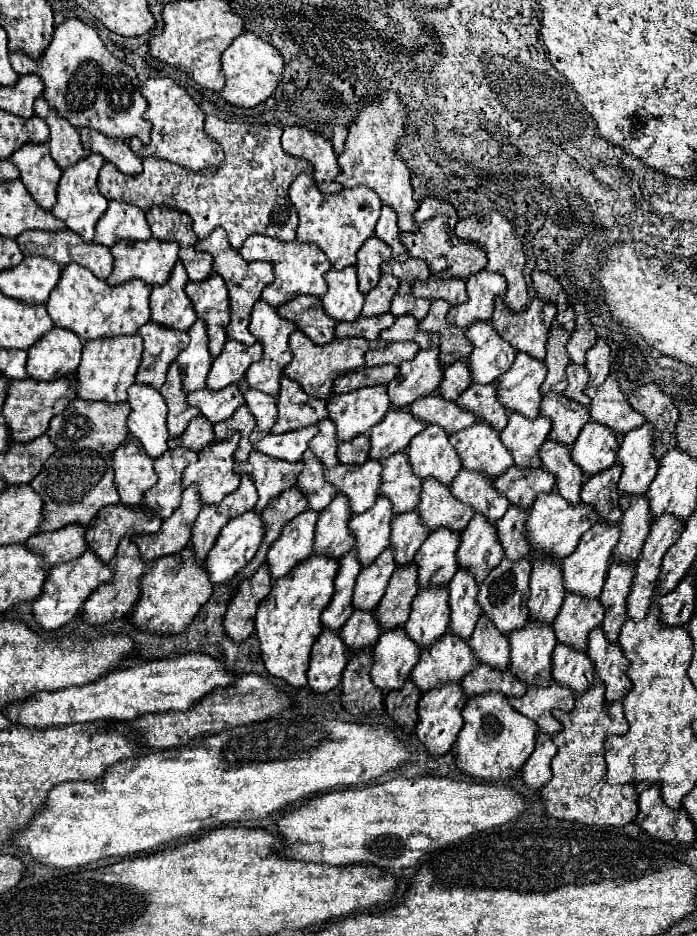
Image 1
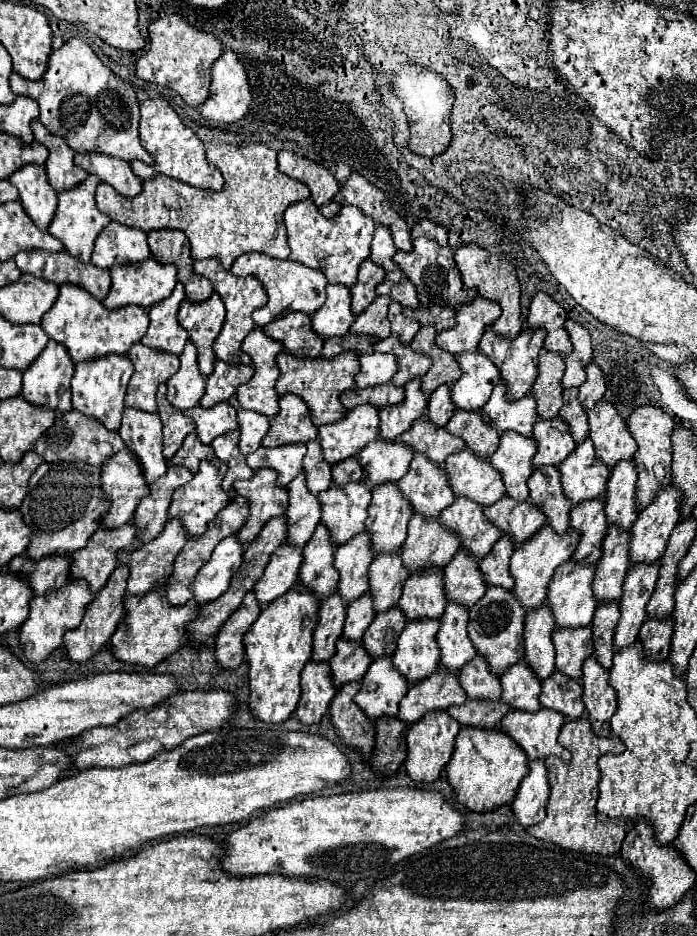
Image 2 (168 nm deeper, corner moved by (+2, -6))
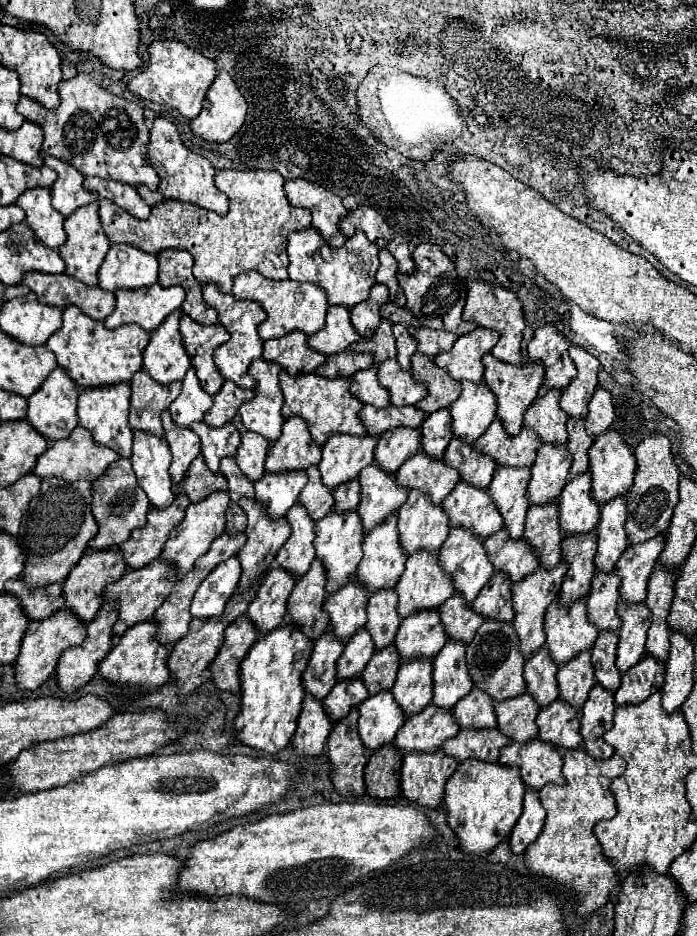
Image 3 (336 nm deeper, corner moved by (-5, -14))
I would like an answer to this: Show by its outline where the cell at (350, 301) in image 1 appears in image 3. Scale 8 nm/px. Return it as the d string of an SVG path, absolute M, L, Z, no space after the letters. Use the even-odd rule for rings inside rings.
M329 306L327 310L327 324L323 330L309 336L309 346L321 354L337 354L347 350L353 342L361 336L351 324L351 314L347 306Z

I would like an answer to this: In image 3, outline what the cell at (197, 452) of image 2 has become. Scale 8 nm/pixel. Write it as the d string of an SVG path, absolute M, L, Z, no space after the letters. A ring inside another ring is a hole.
M201 454L189 466L185 480L181 480L181 484L173 484L173 492L175 494L185 492L191 502L199 502L199 500L207 498L211 492L217 492L217 490L227 490L225 476L221 476L219 472L213 474L205 466L205 458L201 458Z

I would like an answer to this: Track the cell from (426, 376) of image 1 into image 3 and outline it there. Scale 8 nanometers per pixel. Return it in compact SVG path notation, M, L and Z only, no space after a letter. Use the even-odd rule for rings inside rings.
M393 428L379 436L375 446L375 462L395 474L399 466L419 450L419 430L417 428Z

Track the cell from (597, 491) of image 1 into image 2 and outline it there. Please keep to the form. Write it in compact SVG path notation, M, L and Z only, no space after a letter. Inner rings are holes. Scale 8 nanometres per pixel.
M596 498L572 508L570 528L580 532L580 542L572 560L588 566L596 564L602 552L602 538L606 536L606 528L608 528L602 500Z

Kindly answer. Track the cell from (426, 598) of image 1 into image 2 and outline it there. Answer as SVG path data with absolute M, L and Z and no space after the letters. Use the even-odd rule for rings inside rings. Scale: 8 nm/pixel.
M426 618L422 622L408 622L400 634L392 664L410 684L428 678L438 668L438 644L434 642L436 632L438 620Z

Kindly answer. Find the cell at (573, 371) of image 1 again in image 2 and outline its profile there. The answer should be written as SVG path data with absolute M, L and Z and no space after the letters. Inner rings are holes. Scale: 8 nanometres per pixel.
M566 390L564 392L564 406L560 410L560 418L568 424L570 434L576 444L584 442L588 438L588 416L582 404L578 402L578 390Z

